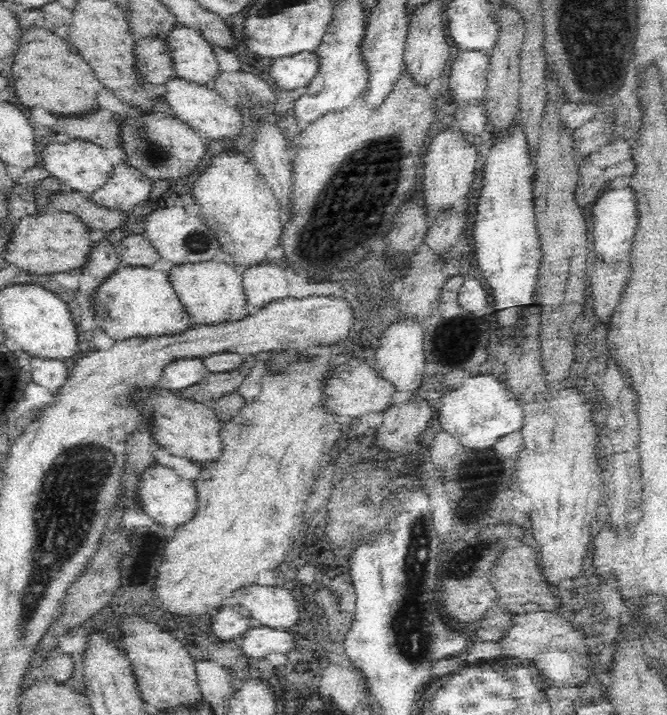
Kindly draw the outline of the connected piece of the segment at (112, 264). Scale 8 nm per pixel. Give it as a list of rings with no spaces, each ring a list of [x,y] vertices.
[[[100,236],[87,263],[82,266],[79,292],[86,296],[92,321],[114,342],[177,335],[192,327],[190,315],[176,294],[168,271],[122,265],[115,247]]]

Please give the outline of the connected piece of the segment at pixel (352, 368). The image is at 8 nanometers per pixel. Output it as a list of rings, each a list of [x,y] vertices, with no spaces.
[[[348,358],[348,364],[340,365],[331,372],[326,388],[326,405],[331,412],[342,416],[358,417],[370,412],[384,412],[397,391],[391,380],[382,376],[373,361],[364,358]]]

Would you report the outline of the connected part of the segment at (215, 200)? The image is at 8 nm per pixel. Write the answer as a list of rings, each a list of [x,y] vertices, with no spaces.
[[[225,150],[213,157],[194,184],[192,194],[196,204],[200,206],[200,217],[216,235],[223,252],[234,257],[236,264],[240,264],[245,269],[261,265],[268,261],[268,250],[281,245],[281,236],[285,227],[282,208],[261,174],[254,170],[252,163],[242,153]]]

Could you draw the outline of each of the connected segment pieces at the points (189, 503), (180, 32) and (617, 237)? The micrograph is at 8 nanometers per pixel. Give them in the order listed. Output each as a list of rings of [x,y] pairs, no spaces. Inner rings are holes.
[[[159,462],[150,470],[143,472],[139,498],[143,503],[143,511],[149,517],[157,520],[162,526],[172,526],[176,529],[194,518],[199,507],[195,481],[180,476],[179,473]]]
[[[180,24],[167,34],[166,41],[175,64],[175,77],[202,86],[211,86],[221,73],[212,44],[201,32]]]
[[[622,188],[622,190],[604,190],[597,200],[589,207],[591,241],[595,253],[602,260],[614,262],[627,257],[632,250],[635,240],[636,227],[639,225],[638,195],[636,190]]]

